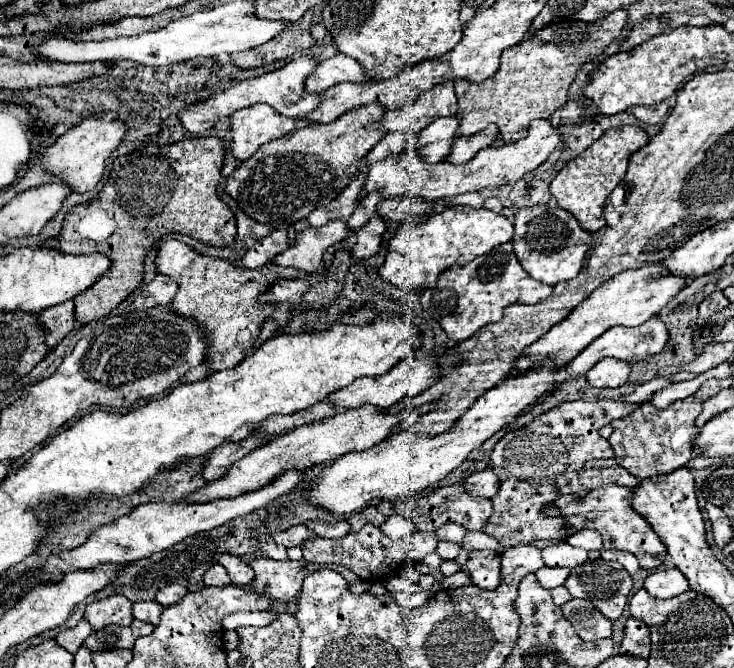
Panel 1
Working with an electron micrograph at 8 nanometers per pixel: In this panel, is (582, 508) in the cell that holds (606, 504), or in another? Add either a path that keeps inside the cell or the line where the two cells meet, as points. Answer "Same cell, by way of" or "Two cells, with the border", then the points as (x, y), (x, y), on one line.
Same cell, by way of (594, 506)

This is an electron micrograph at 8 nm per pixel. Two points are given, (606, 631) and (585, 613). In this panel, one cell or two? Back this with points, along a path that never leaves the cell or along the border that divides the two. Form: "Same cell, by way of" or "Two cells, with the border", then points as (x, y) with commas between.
Same cell, by way of (594, 621)

